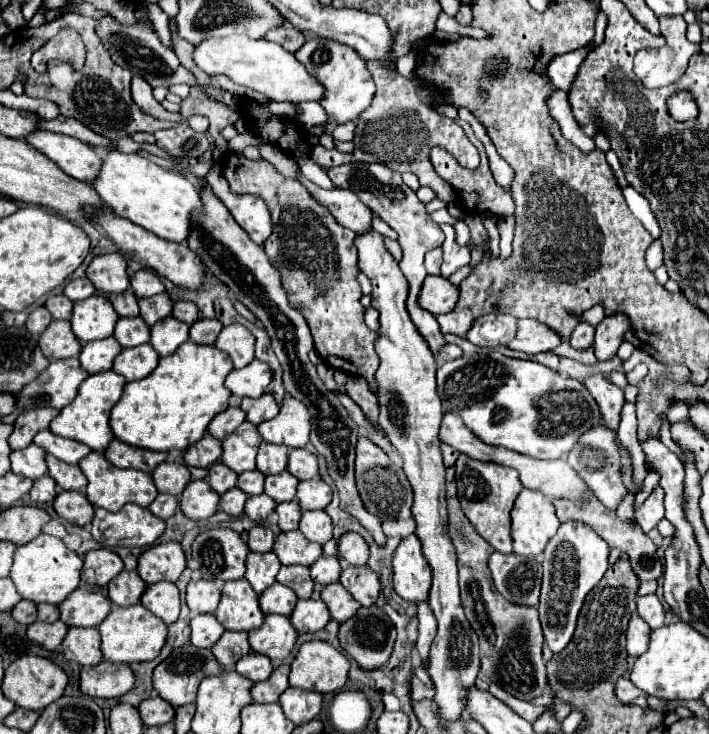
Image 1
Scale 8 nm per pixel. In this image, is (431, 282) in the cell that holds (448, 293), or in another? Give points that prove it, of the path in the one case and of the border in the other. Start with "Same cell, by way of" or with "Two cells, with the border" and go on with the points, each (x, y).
Same cell, by way of (440, 288)

